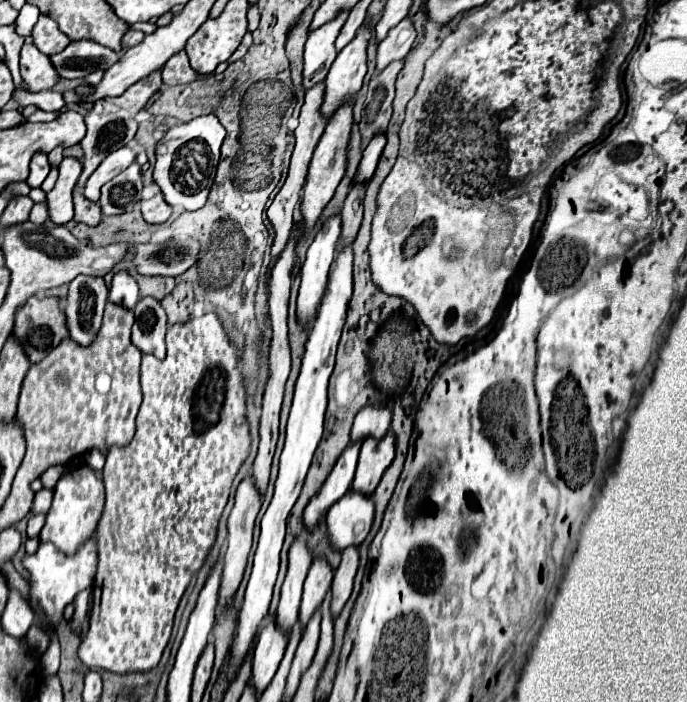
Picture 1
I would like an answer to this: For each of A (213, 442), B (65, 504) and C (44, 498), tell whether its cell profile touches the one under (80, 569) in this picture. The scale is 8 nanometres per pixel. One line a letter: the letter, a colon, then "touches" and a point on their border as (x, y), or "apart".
A: touches (96, 562)
B: touches (62, 550)
C: apart

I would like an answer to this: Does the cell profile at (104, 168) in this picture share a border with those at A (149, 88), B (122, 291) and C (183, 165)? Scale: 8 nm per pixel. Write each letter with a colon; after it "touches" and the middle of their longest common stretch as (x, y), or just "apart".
A: touches (101, 162)
B: apart
C: apart

